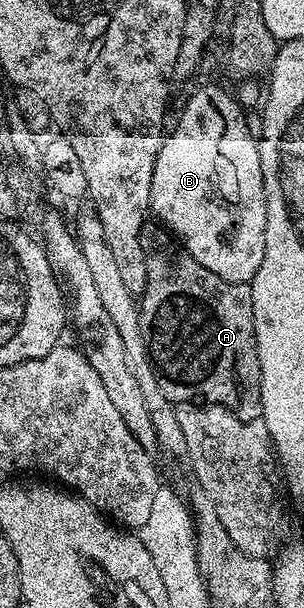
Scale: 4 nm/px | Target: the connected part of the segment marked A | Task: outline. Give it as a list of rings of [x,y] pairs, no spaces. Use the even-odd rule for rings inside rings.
[[[144,222],[139,233],[141,249],[145,253],[147,280],[137,306],[143,347],[157,385],[161,385],[161,393],[165,393],[172,405],[214,405],[226,407],[245,421],[260,418],[263,410],[250,283],[225,281],[225,277],[209,273],[209,269],[195,261],[158,222],[151,222]]]

